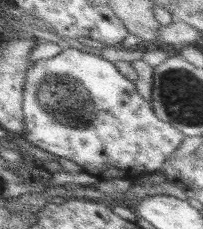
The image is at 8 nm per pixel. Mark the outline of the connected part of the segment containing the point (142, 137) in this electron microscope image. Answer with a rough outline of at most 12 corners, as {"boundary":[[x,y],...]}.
{"boundary":[[93,52],[24,74],[28,144],[101,180],[184,138]]}

